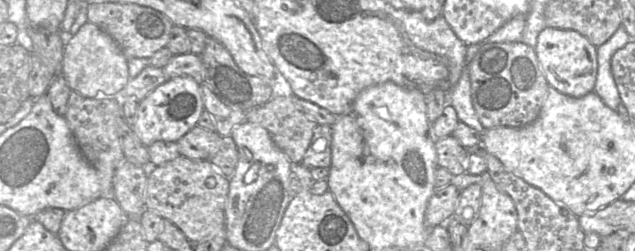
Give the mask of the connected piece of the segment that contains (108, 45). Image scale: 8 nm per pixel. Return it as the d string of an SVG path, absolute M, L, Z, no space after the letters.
M87 21L63 49L61 75L70 89L83 97L114 97L130 79L127 64L127 59L117 43L96 25Z

